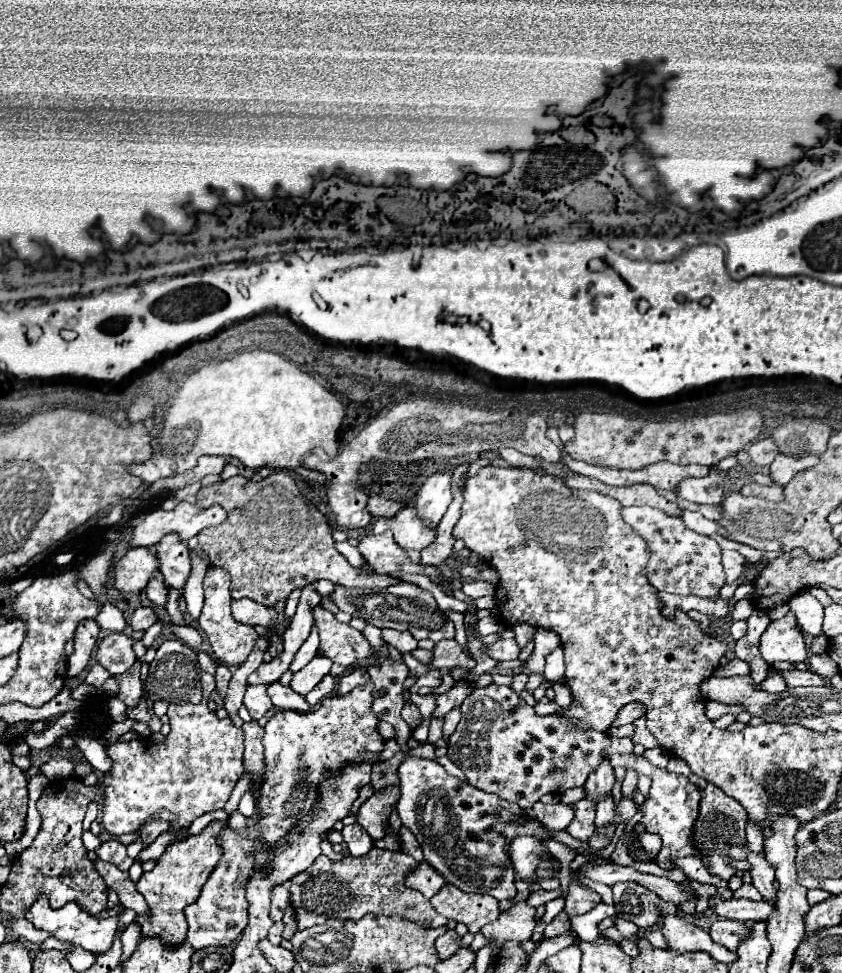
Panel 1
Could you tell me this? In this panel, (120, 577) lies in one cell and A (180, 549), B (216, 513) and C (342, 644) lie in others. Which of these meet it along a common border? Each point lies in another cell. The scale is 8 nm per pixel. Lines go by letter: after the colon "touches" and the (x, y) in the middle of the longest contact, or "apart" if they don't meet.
A: touches (157, 557)
B: touches (142, 546)
C: apart

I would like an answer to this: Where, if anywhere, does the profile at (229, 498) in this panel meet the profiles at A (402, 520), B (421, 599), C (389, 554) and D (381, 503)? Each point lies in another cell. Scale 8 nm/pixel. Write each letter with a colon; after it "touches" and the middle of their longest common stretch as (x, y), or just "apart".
A: apart
B: touches (368, 588)
C: touches (379, 573)
D: apart

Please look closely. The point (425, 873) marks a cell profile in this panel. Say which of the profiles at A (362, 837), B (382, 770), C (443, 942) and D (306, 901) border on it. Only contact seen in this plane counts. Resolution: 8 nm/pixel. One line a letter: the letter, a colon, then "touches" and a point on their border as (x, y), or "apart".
A: apart
B: apart
C: apart
D: touches (411, 887)

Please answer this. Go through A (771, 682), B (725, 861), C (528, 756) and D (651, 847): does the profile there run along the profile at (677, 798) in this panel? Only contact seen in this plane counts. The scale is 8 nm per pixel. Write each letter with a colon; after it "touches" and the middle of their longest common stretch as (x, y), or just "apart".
A: apart
B: touches (694, 825)
C: touches (605, 748)
D: touches (660, 841)

